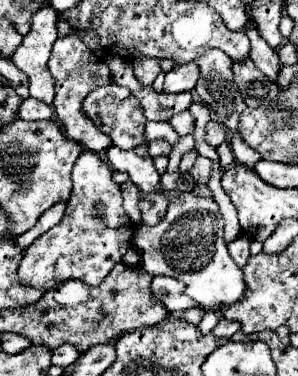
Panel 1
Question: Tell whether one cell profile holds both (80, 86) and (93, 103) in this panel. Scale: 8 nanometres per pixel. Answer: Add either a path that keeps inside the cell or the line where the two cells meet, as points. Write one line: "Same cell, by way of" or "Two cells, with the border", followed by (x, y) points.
Two cells, with the border (111, 83), (93, 89), (84, 98), (82, 110), (91, 119), (94, 126), (100, 132), (109, 136), (113, 143)

